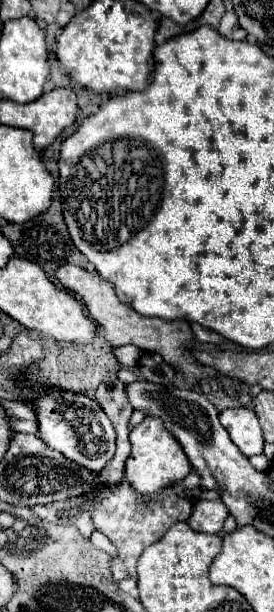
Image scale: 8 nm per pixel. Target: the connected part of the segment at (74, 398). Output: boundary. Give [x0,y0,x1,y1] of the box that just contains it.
[31,389,115,471]

